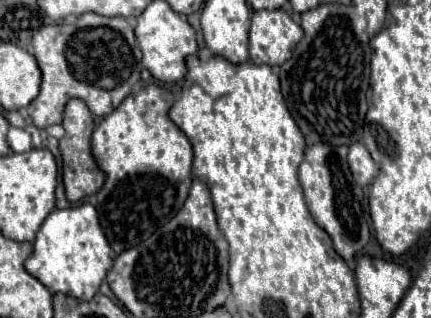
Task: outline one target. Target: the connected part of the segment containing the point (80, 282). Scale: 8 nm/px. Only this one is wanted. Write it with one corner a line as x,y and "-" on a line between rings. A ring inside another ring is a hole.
79,204
65,210
55,208
37,232
33,254
25,260
25,270
51,294
61,292
79,300
91,300
99,292
99,286
111,266
111,248
99,226
97,210
91,204

